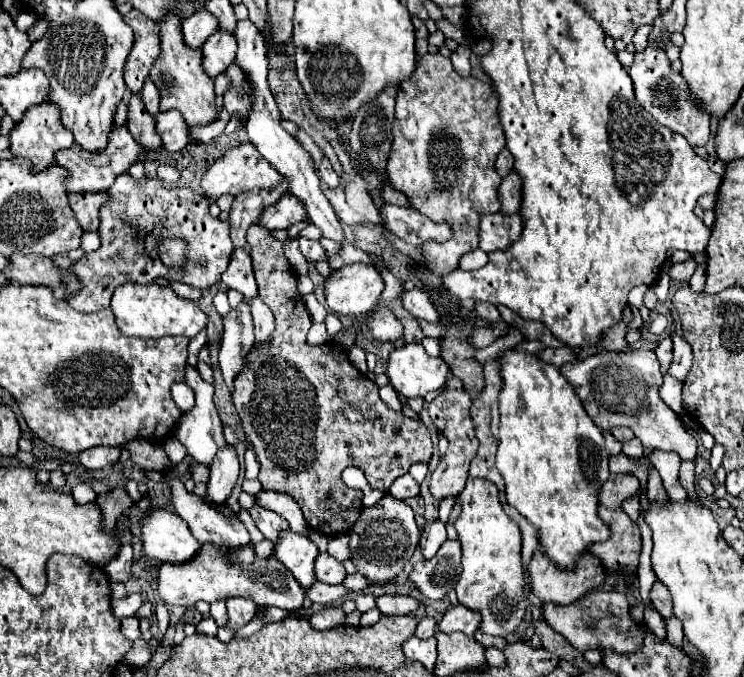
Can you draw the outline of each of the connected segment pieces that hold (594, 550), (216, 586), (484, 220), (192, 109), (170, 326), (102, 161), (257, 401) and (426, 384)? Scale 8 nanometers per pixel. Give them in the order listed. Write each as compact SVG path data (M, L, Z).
M599 506L599 518L609 526L611 536L607 542L595 542L587 546L587 552L597 556L607 570L621 570L627 576L635 576L635 566L625 568L625 562L639 562L641 534L637 524L623 512L623 508L609 510Z
M201 546L199 556L193 562L175 566L175 564L163 564L155 578L159 580L159 594L161 600L169 606L183 606L189 608L199 600L205 600L209 604L229 598L249 598L257 602L259 606L277 606L283 610L299 610L303 606L303 590L297 586L297 580L293 580L293 574L281 566L277 558L257 558L253 552L253 546L237 548L235 552L229 552L227 556L221 554L213 546Z
M519 212L513 216L483 214L479 222L479 236L481 236L479 248L483 252L503 250L521 236L521 228L523 228L523 222Z
M165 18L165 22L159 22L161 28L161 54L151 70L151 80L161 92L161 110L179 110L189 126L193 124L209 124L215 114L215 92L213 92L213 80L205 74L201 66L201 50L189 50L185 46L185 40L181 38L181 18Z
M125 284L113 292L111 310L115 314L117 326L125 336L141 338L163 338L163 336L197 336L207 324L207 314L197 302L179 298L169 286L159 284Z
M127 126L113 128L113 134L109 136L109 146L101 154L93 154L89 150L83 150L81 146L73 144L69 150L57 152L57 164L71 170L71 176L67 178L67 192L101 192L109 190L109 186L115 182L119 174L125 174L135 162L145 160L145 148L135 142Z
M251 226L247 230L247 242L251 244L258 296L269 306L275 319L273 338L265 342L265 346L253 346L253 354L249 362L245 362L245 370L241 370L233 382L233 402L241 418L241 426L261 464L257 478L263 490L291 494L303 510L311 530L325 536L349 532L361 516L363 492L345 486L341 472L347 466L357 466L363 470L371 488L389 492L395 478L407 474L411 464L431 460L433 442L429 438L429 430L421 420L413 420L403 412L391 410L379 398L379 388L355 366L351 366L345 348L333 342L321 346L307 344L305 336L311 326L311 316L303 296L297 290L297 276L283 254L283 242L275 240L263 226Z
M405 344L391 352L387 376L401 398L413 398L441 390L447 382L449 366L443 358L431 358L421 344Z

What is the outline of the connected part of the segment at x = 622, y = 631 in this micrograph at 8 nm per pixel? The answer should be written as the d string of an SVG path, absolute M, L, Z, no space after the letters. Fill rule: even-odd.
M597 590L567 606L545 602L543 604L543 620L547 622L547 626L551 626L557 634L561 634L571 646L575 646L581 652L593 650L593 648L611 648L615 652L633 652L633 650L639 650L643 644L641 628L637 624L633 624L631 616L629 616L627 596L621 592ZM583 612L589 612L589 616L595 616L593 628L587 628L589 616L583 616Z

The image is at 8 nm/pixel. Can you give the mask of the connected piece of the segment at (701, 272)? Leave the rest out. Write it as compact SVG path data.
M705 262L695 268L689 284L691 284L691 288L693 288L695 292L701 292L701 290L703 290L703 286L705 286Z

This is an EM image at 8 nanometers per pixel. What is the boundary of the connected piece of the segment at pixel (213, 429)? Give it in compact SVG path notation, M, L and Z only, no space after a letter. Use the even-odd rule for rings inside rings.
M189 364L185 368L185 384L195 392L195 406L181 416L181 420L179 420L179 424L175 428L175 438L187 448L187 454L193 456L199 464L211 464L211 460L215 458L217 450L221 450L225 446L223 424L221 424L221 420L217 416L217 410L215 410L215 404L213 404L215 388L213 388L213 384L205 382L199 376L197 368L193 368Z

